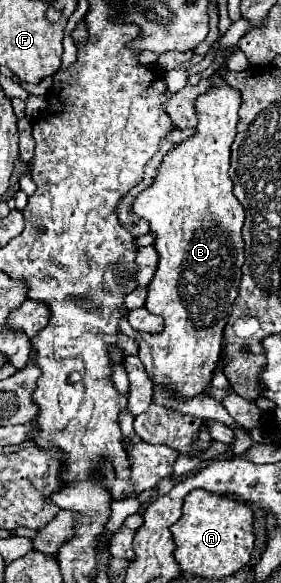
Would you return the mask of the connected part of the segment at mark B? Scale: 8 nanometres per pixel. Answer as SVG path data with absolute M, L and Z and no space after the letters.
M225 66L211 74L211 88L195 98L197 114L195 134L185 142L173 146L165 154L155 180L133 200L131 206L135 216L149 222L151 234L155 236L153 246L159 254L157 272L147 288L145 308L151 314L157 314L165 320L165 328L159 334L140 332L137 340L139 358L145 364L145 370L153 384L171 386L183 398L191 398L203 392L211 382L213 370L217 368L219 354L223 348L225 310L229 316L233 302L237 298L237 286L241 284L241 266L245 252L245 244L241 238L243 208L239 200L233 196L233 182L229 178L229 146L235 138L241 94L225 82L221 70L225 70Z

